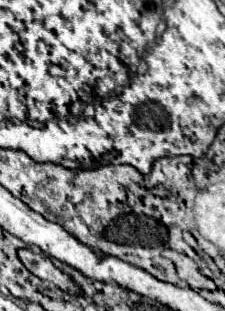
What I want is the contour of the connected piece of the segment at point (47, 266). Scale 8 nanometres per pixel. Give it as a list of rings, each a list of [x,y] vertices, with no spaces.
[[[20,249],[18,257],[26,265],[26,269],[30,273],[34,273],[36,277],[40,277],[42,281],[50,281],[56,287],[60,287],[62,291],[68,291],[72,295],[80,293],[80,287],[66,273],[62,273],[48,257],[44,257],[44,253],[32,251],[32,249]]]

